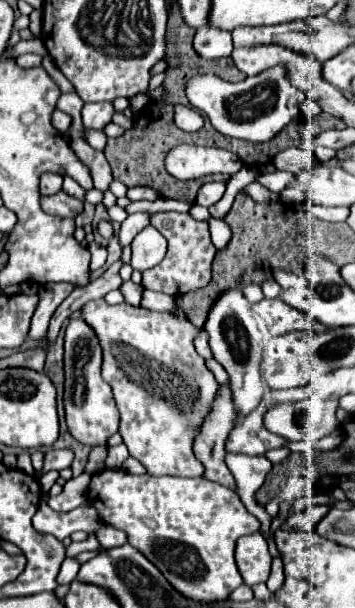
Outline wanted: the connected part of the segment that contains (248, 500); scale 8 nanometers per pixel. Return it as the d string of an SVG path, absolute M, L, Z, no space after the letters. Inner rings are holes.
M231 454L231 456L225 456L225 464L237 480L237 494L241 496L245 508L263 522L261 530L263 530L263 536L267 536L271 516L265 514L265 508L255 502L253 494L259 490L267 472L271 470L271 462L265 456L235 456L235 454Z

